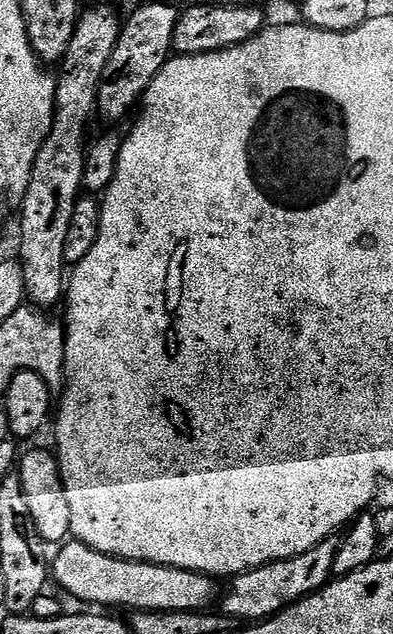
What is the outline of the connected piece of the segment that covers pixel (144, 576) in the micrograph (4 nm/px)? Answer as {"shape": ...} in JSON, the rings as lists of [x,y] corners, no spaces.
{"shape":[[[68,540],[50,562],[50,578],[66,593],[80,602],[89,602],[92,608],[125,606],[128,612],[169,614],[170,612],[204,612],[216,598],[217,579],[210,574],[199,574],[149,562],[131,562],[125,558],[112,558],[98,552],[84,542]]]}

